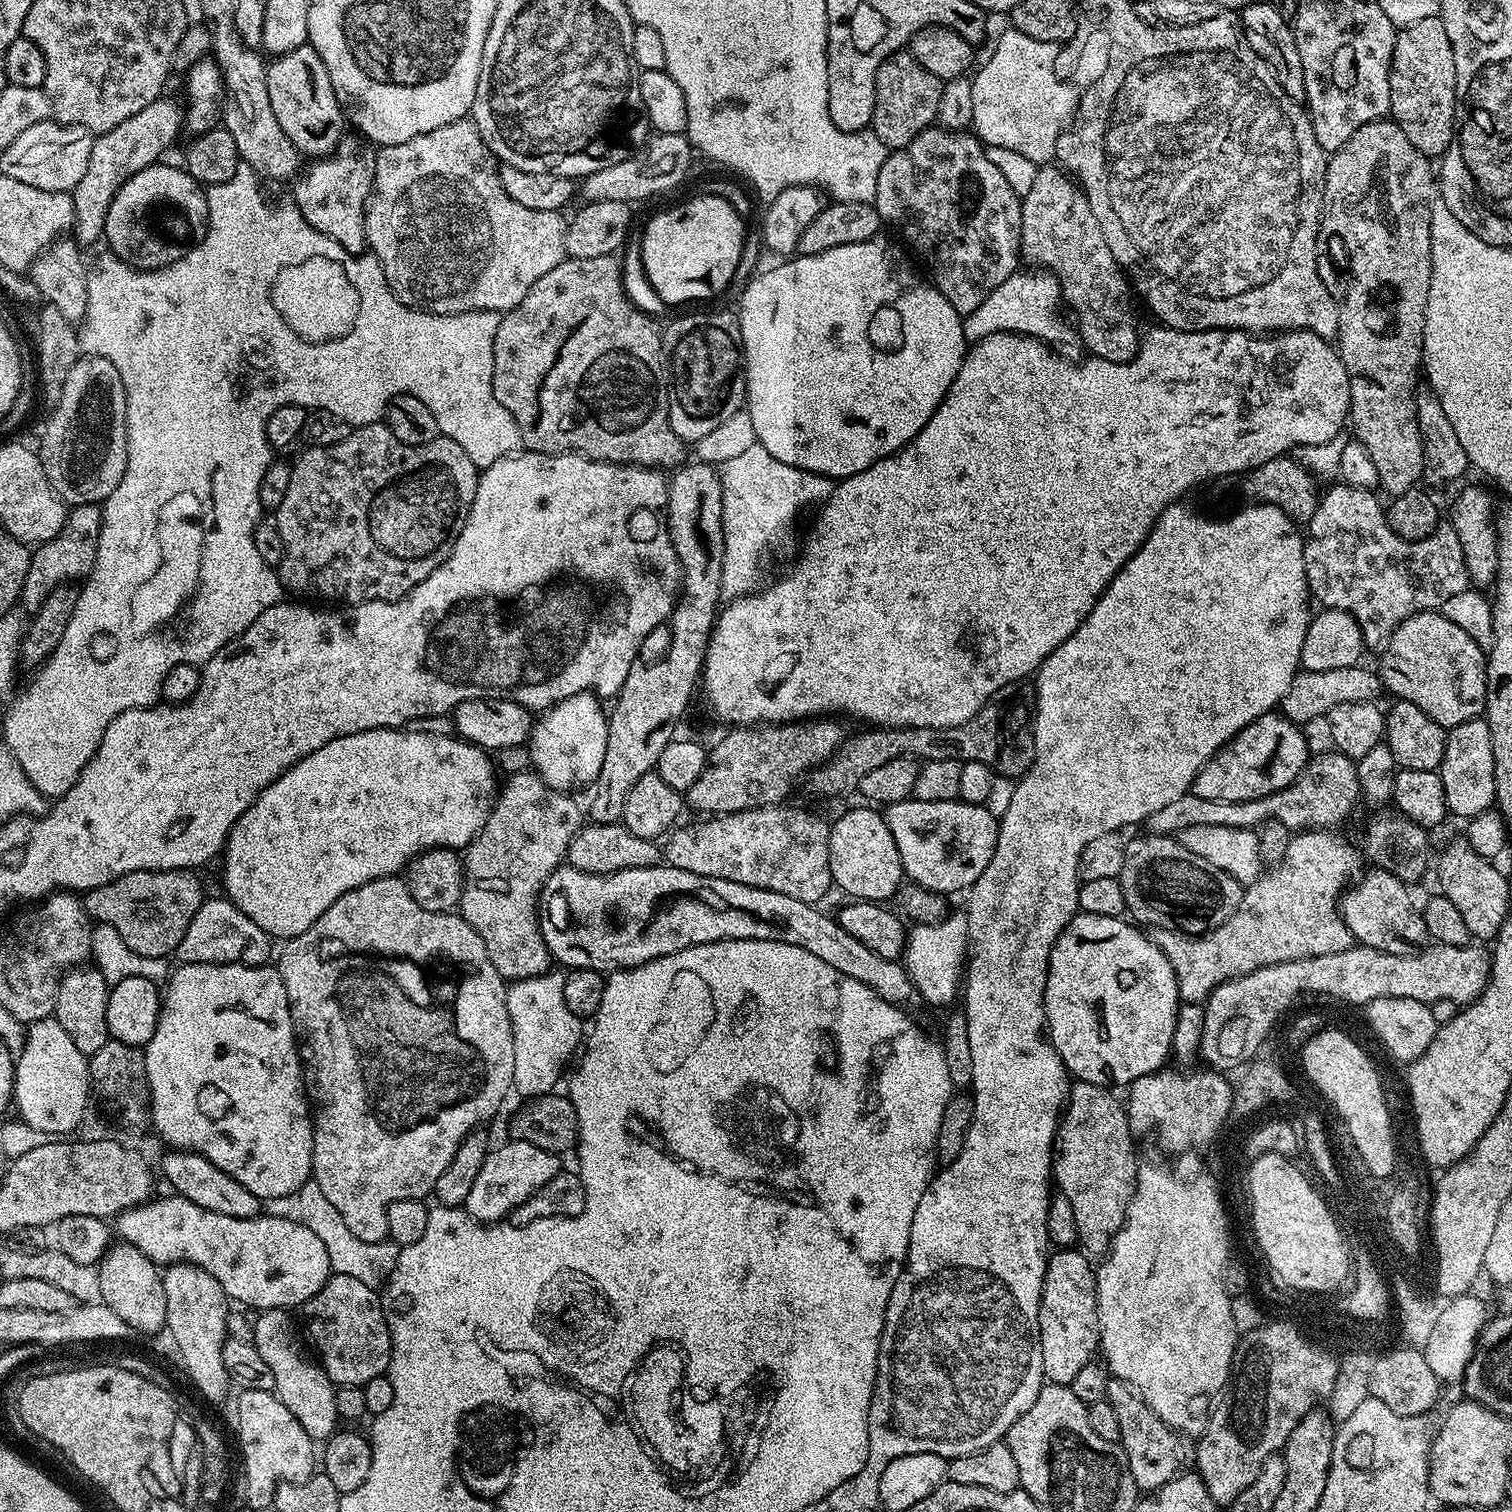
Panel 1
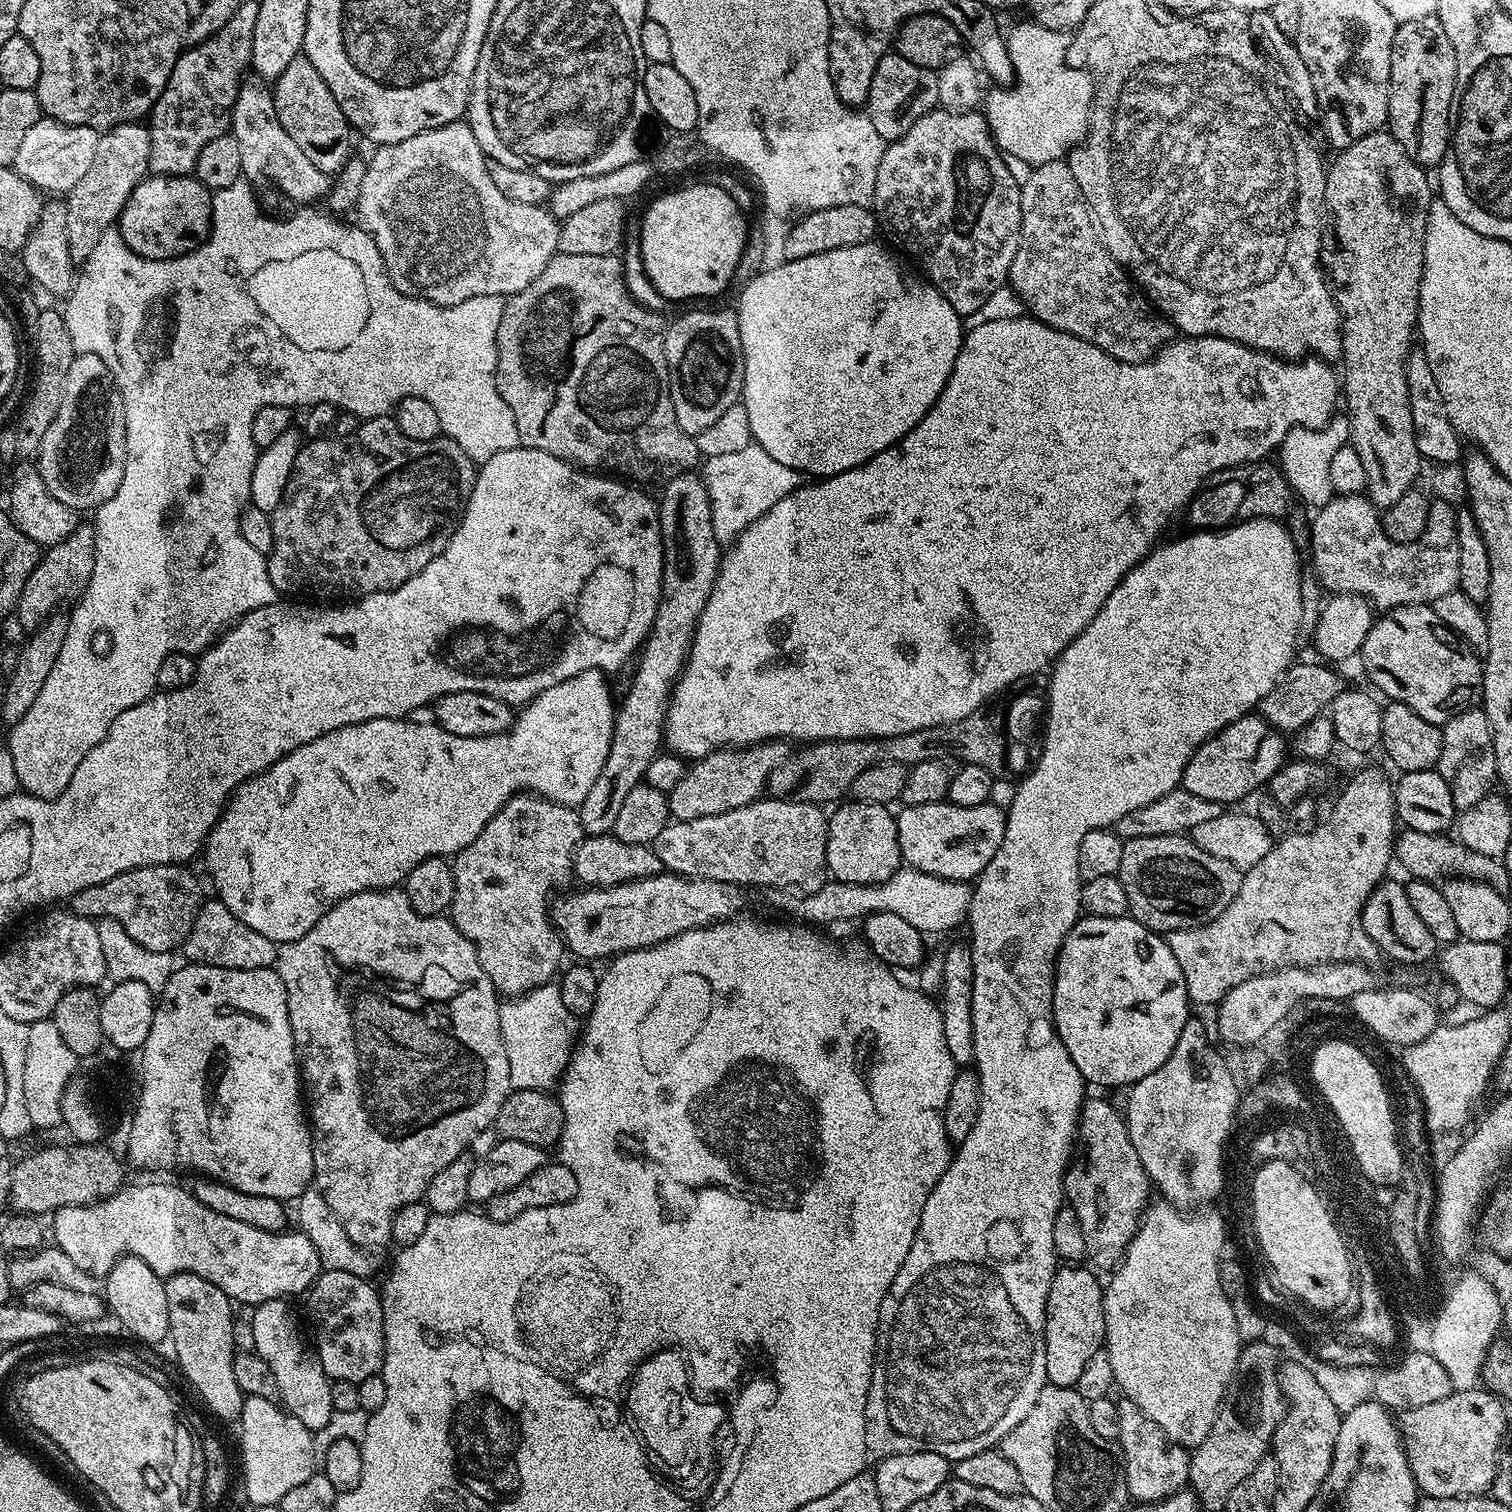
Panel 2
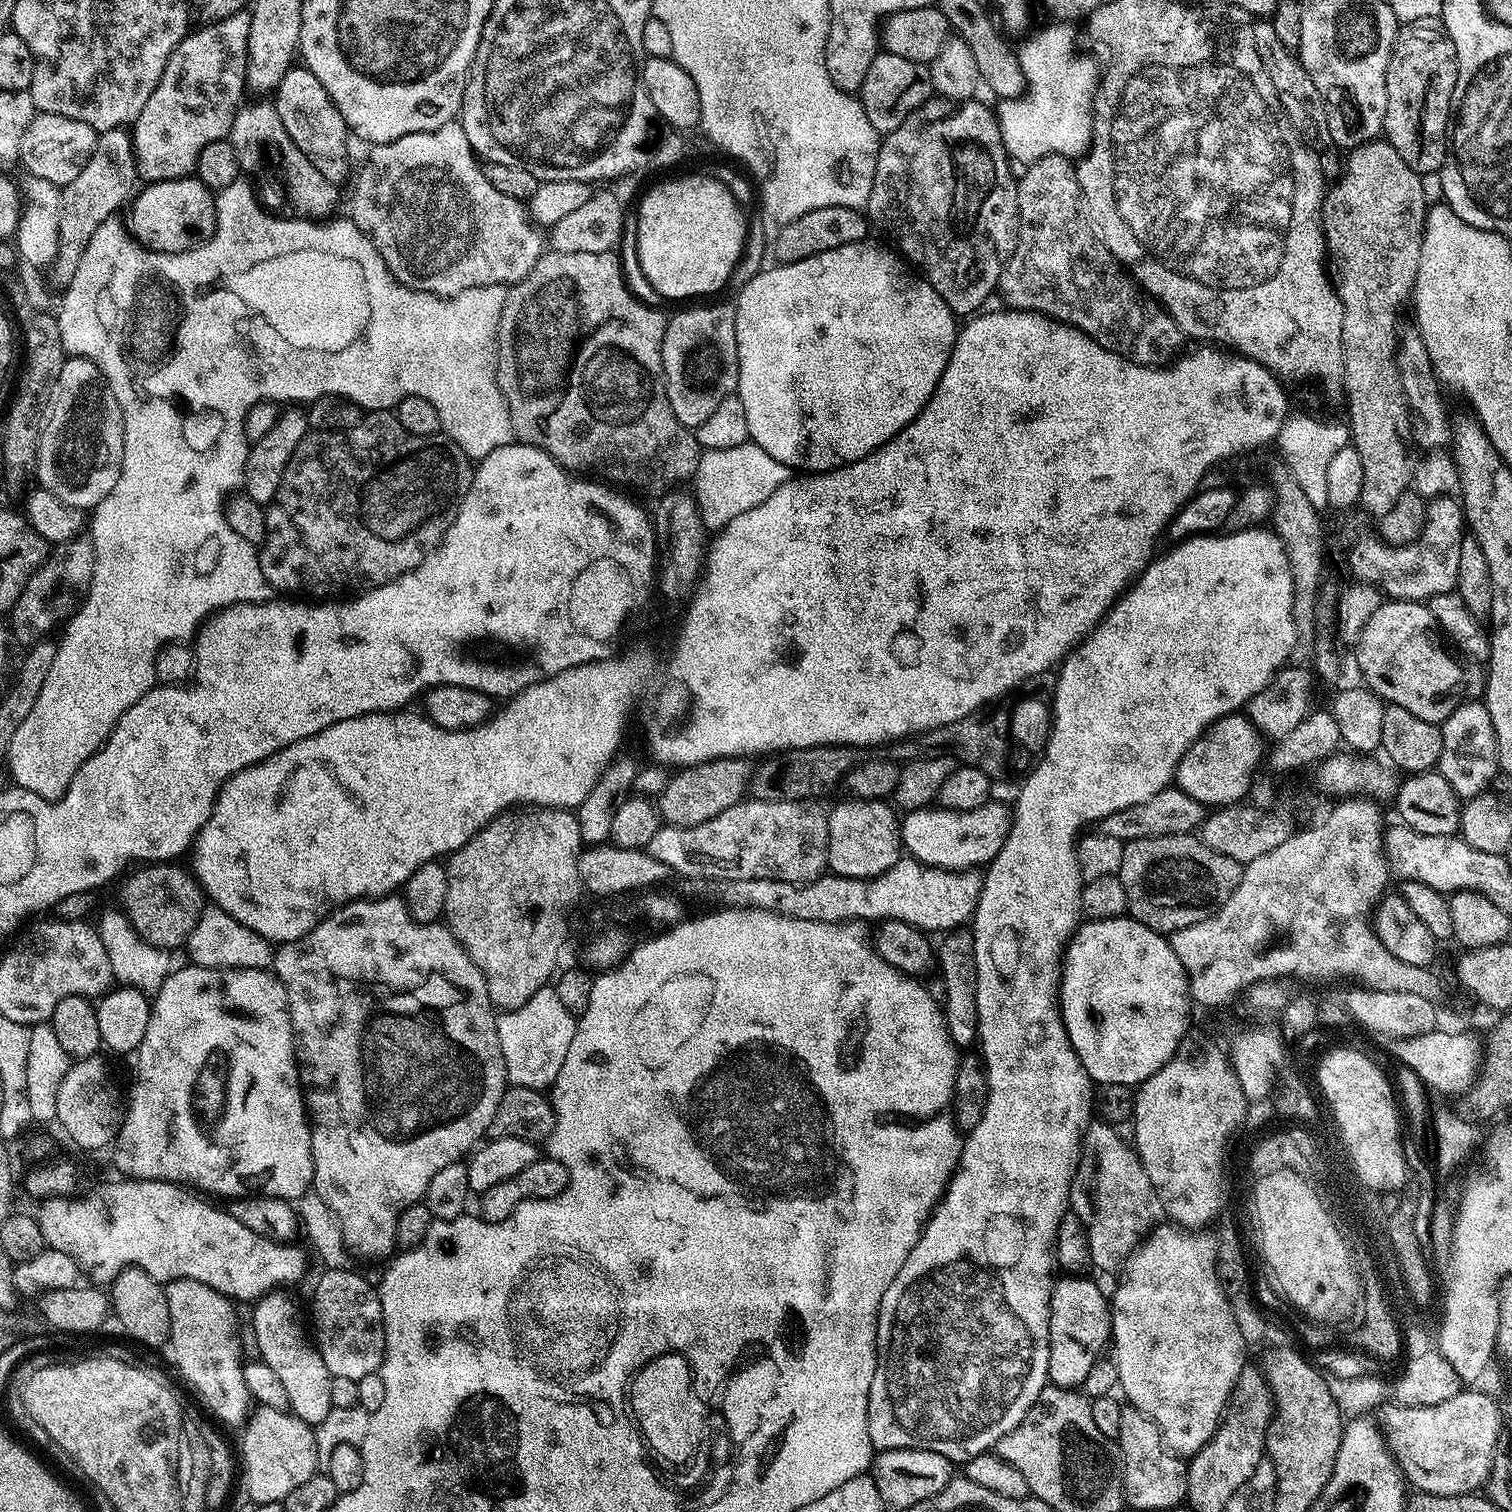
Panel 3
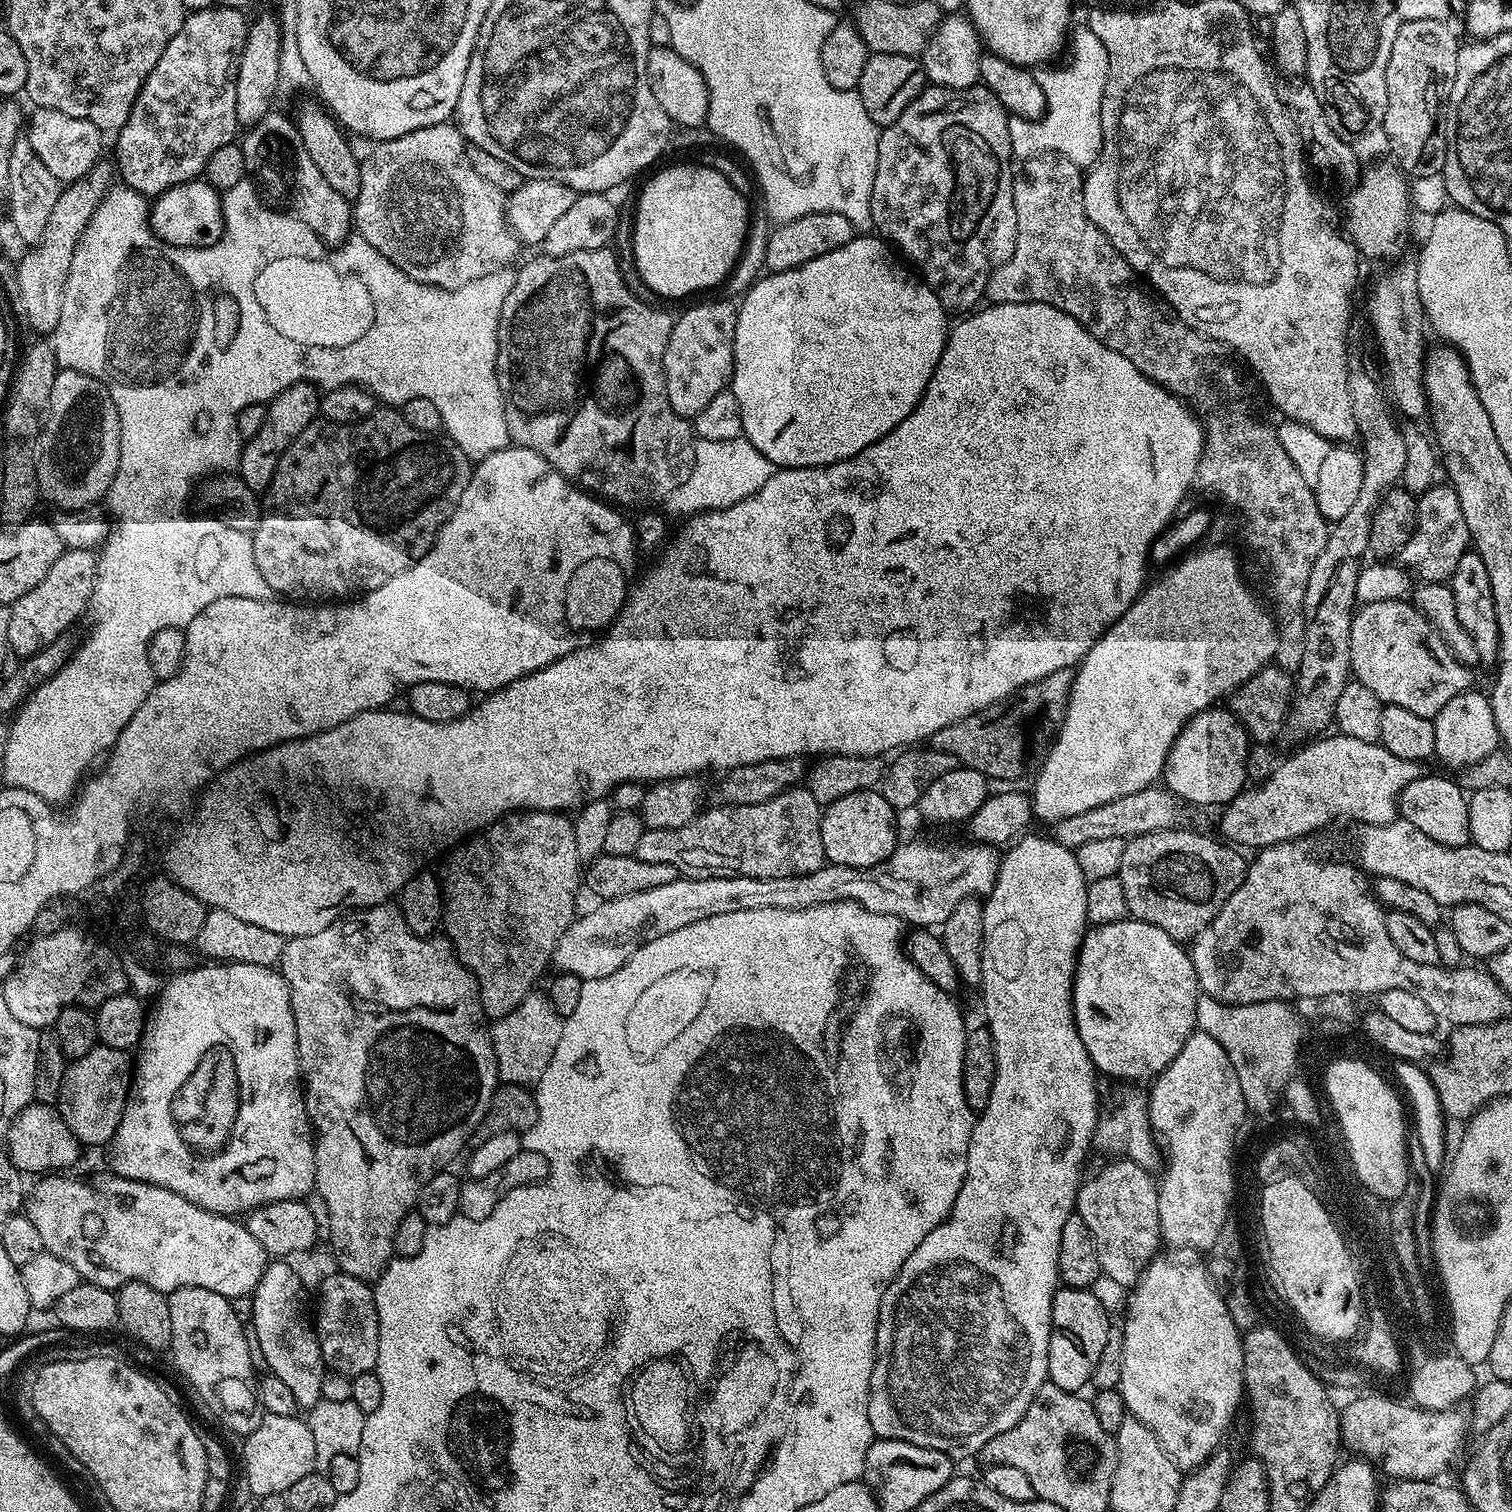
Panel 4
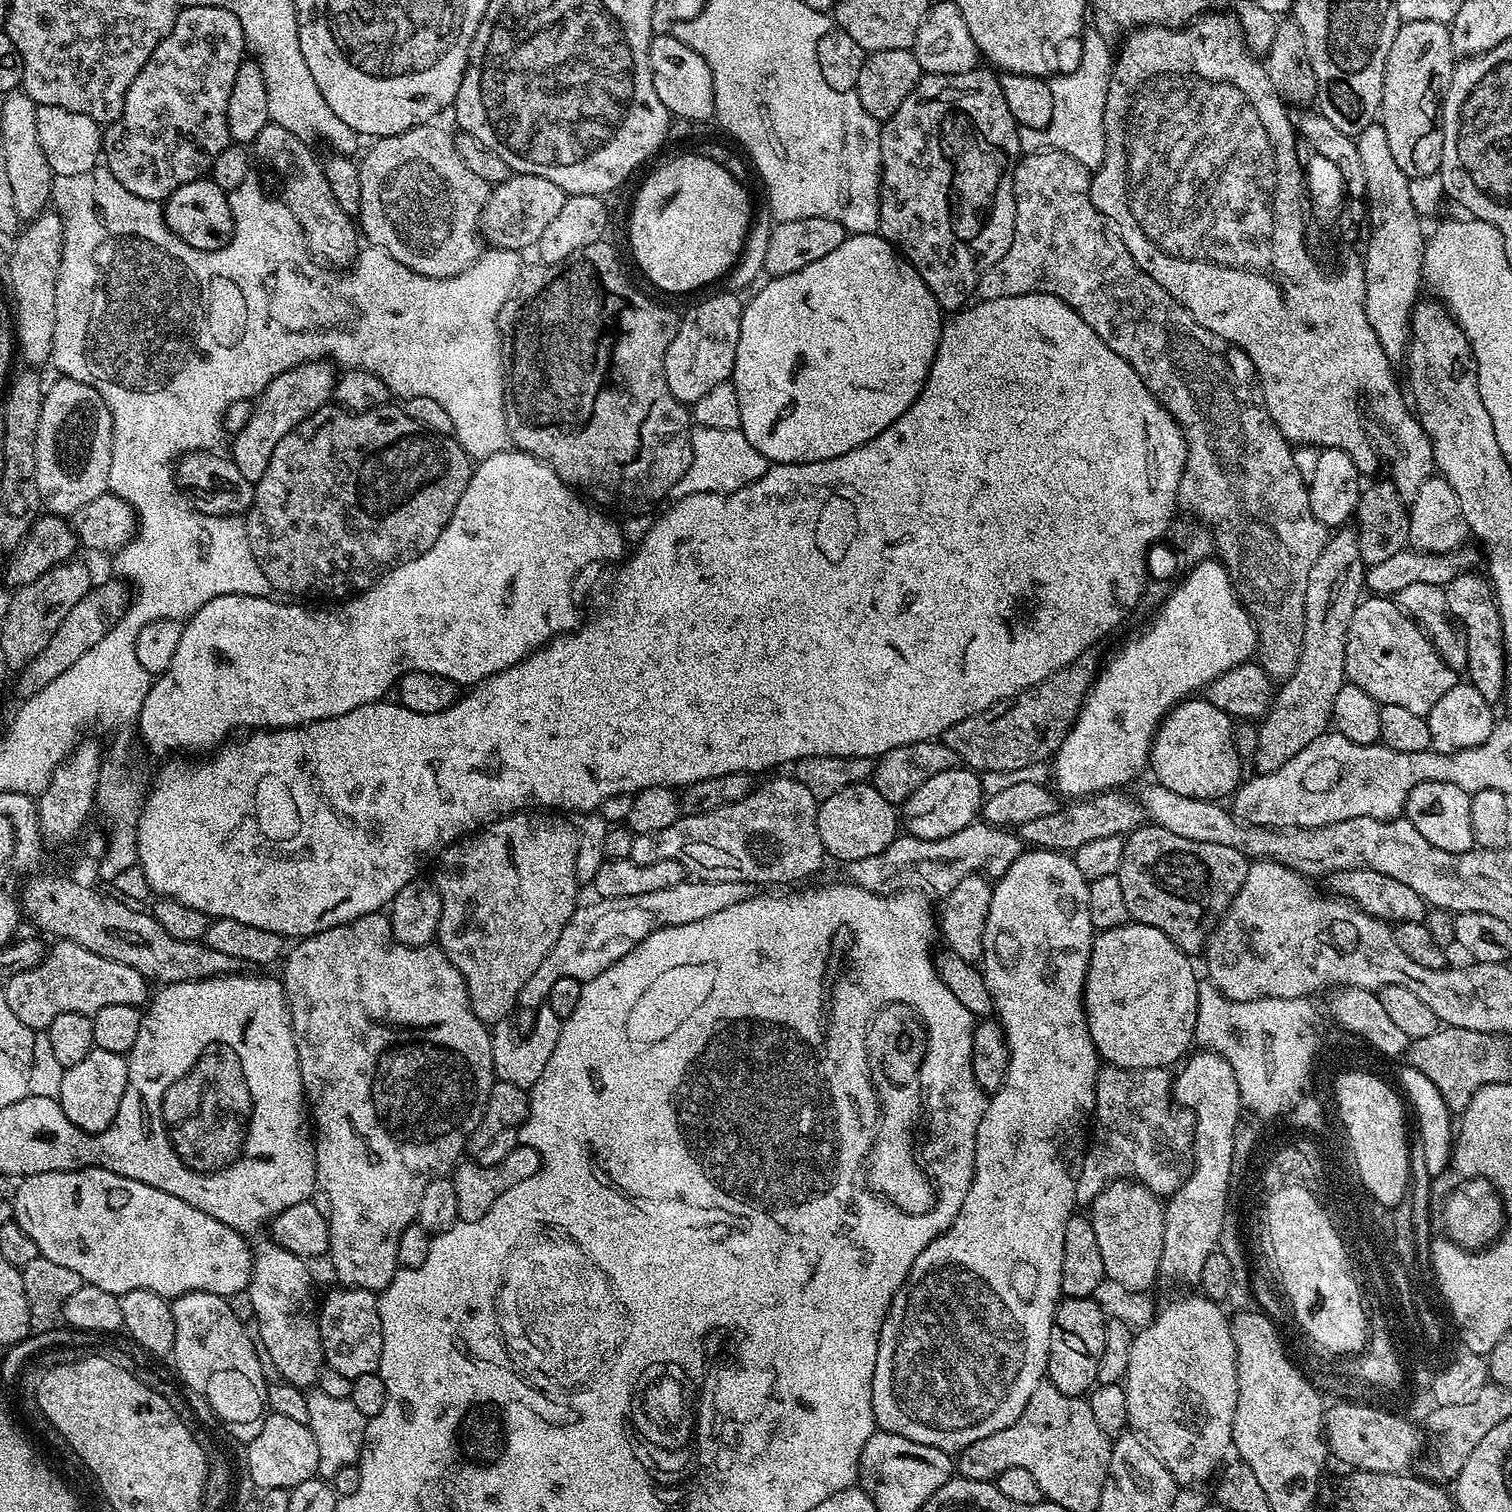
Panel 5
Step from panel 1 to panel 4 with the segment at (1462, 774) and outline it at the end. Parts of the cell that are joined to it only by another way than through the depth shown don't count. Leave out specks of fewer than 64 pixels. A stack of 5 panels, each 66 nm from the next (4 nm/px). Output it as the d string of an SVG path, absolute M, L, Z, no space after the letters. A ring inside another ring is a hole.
M1469 690L1450 698L1442 710L1432 720L1434 726L1435 759L1444 760L1448 768L1463 770L1471 768L1480 760L1485 760L1501 747L1500 731L1494 722L1491 699L1477 690Z

